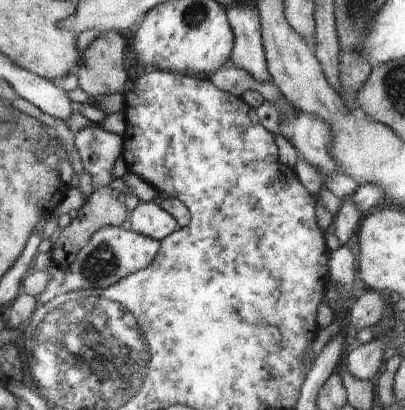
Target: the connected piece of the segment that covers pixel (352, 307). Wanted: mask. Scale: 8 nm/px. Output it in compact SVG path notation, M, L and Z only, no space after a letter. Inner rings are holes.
M368 291L359 298L353 299L347 309L347 320L356 331L377 324L382 318L386 303L376 291Z

